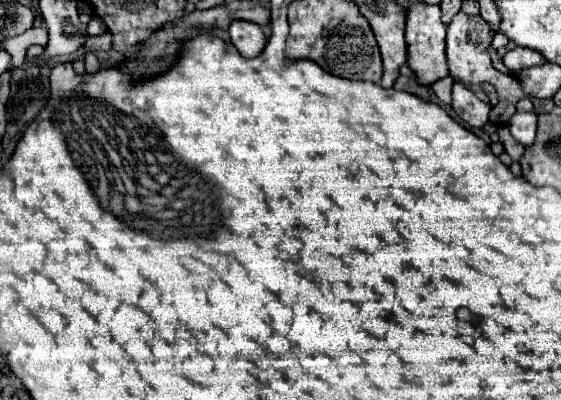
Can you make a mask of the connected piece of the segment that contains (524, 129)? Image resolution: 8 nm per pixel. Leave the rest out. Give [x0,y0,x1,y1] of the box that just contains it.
[509,111,537,145]

